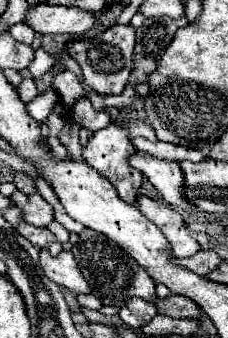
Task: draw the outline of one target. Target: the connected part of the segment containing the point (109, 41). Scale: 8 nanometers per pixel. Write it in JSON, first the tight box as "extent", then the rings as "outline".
{"extent":[66,24,134,94],"outline":[[[114,24],[96,38],[66,42],[66,54],[74,58],[82,70],[82,82],[98,94],[120,94],[128,82],[132,70],[132,50],[134,50],[134,32],[130,24]]]}

